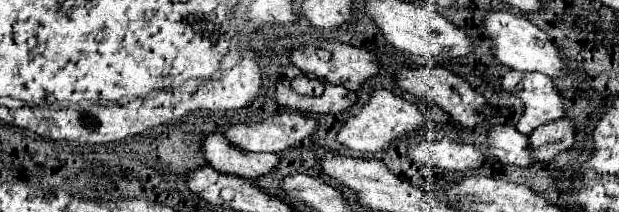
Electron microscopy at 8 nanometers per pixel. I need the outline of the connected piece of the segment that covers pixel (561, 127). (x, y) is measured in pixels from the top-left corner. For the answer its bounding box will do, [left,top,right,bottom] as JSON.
[529,117,575,161]

